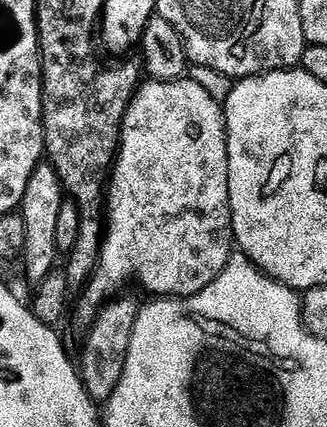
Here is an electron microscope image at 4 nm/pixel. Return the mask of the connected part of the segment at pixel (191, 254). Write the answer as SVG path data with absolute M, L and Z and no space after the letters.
M176 78L173 82L141 81L120 125L120 149L116 151L106 187L104 242L100 245L96 271L82 290L84 310L99 310L135 278L152 296L197 294L223 272L232 257L228 129L221 99L216 99L202 83L192 78Z

